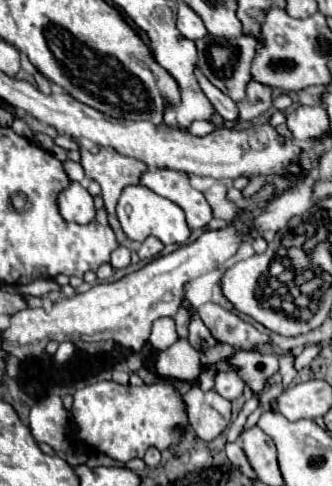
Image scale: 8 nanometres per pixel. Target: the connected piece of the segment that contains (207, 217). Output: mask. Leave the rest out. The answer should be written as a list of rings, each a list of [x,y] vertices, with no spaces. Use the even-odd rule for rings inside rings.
[[[147,169],[141,173],[139,183],[179,205],[185,211],[187,225],[191,229],[207,227],[213,219],[207,199],[201,191],[191,187],[187,173],[179,173],[175,169]]]

